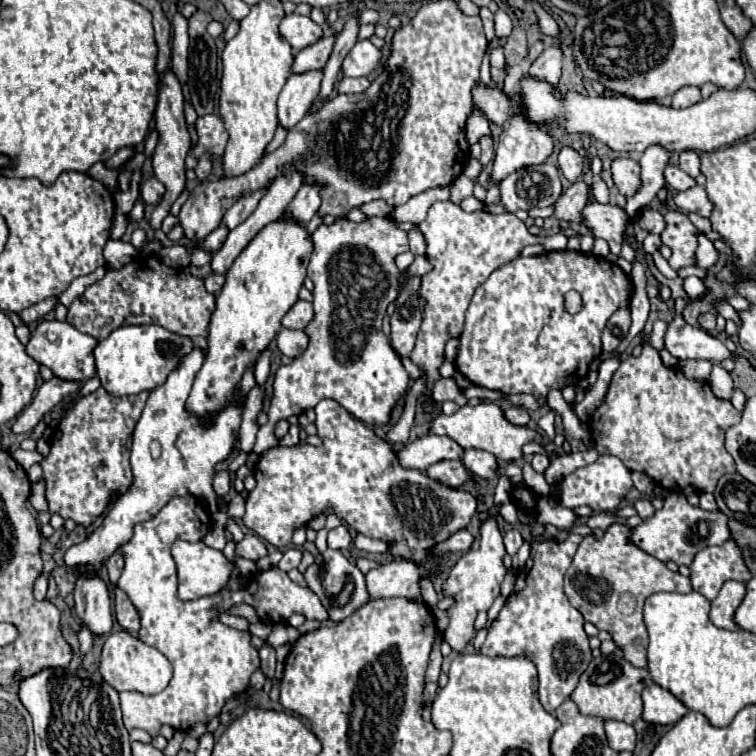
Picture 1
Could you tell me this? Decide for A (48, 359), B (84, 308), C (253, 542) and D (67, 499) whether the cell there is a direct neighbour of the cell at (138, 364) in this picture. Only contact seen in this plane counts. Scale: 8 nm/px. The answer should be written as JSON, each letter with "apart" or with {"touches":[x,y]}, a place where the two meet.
{"A":{"touches":[94,358]},"B":{"touches":[148,324]},"C":"apart","D":{"touches":[123,395]}}

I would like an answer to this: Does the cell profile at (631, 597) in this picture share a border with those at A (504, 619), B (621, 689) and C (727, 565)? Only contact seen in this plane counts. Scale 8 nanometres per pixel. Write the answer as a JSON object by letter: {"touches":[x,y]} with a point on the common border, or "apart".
{"A":{"touches":[563,583]},"B":{"touches":[629,661]},"C":{"touches":[691,583]}}

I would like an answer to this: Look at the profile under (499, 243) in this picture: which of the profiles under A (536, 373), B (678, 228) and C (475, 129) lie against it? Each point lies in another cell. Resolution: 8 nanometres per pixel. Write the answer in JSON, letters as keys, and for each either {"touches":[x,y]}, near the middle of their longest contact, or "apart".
{"A":{"touches":[480,285]},"B":"apart","C":"apart"}

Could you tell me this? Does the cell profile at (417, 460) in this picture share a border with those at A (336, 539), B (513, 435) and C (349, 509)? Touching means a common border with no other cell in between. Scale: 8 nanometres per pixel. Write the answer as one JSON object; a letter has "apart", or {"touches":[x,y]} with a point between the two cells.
{"A":"apart","B":{"touches":[448,437]},"C":{"touches":[407,467]}}

